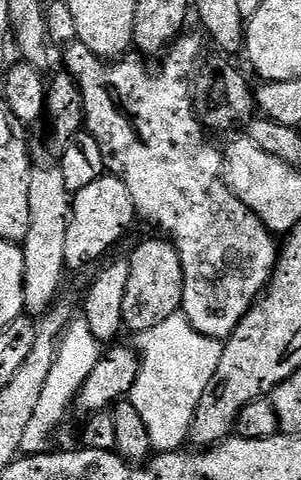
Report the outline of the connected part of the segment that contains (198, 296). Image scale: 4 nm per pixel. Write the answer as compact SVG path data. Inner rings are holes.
M182 34L165 52L165 64L158 75L152 75L148 65L140 63L145 62L140 58L106 61L91 53L87 45L76 41L64 48L64 70L79 85L85 106L84 130L93 135L95 141L99 141L106 172L127 185L136 214L140 218L142 215L151 226L158 227L162 231L158 232L179 253L185 282L181 311L189 318L196 331L224 341L241 326L246 315L253 310L263 292L270 286L277 270L279 243L278 240L273 240L276 238L262 225L259 217L255 217L255 213L251 213L251 209L247 209L247 205L243 205L243 201L239 201L239 197L231 193L231 189L225 184L225 156L222 148L217 148L201 132L203 119L195 106L195 91L193 95L189 88L189 78L192 77L193 70L195 75L202 62L202 36L189 34Z

